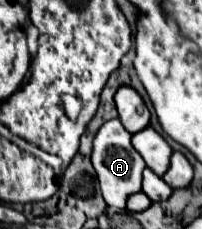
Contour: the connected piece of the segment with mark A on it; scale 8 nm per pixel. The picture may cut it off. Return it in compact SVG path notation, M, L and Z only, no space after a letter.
M111 119L111 121L103 123L103 127L97 131L97 135L93 139L91 163L97 171L97 179L99 179L99 187L101 187L101 195L105 199L105 203L111 209L123 211L127 197L141 191L141 173L145 169L145 161L133 149L131 133L125 131L125 127L119 123L119 119Z

